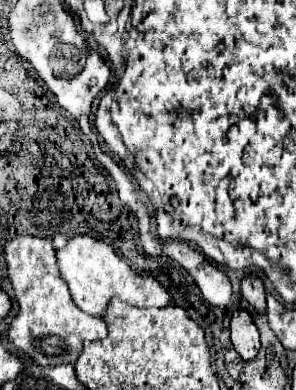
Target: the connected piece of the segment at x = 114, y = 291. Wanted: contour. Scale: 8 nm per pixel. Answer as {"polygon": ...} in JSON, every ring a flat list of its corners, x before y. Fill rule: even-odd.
{"polygon":[[77,235,69,239,67,247,57,251,57,263,59,263,59,273,63,281,69,285,75,305,89,315,101,317,111,297,119,297,135,307,167,307,173,303,171,293,159,281,155,281,153,277,143,277,135,273,117,255,117,251,111,245,97,241,91,235]]}

